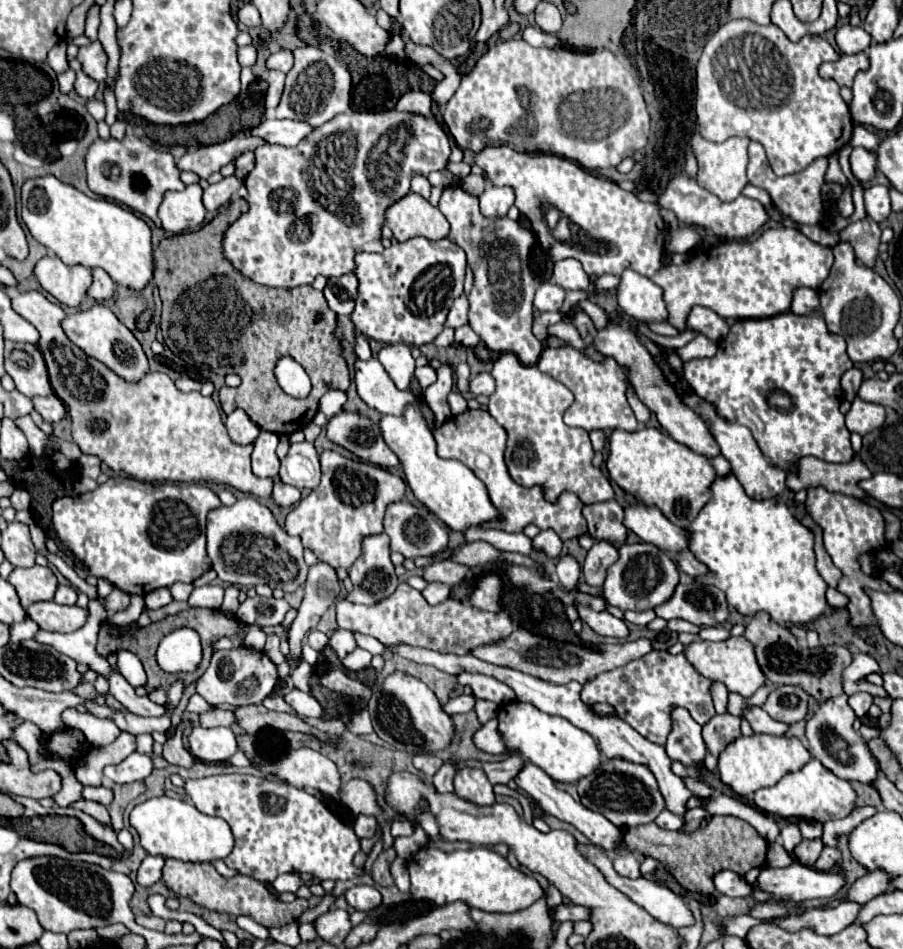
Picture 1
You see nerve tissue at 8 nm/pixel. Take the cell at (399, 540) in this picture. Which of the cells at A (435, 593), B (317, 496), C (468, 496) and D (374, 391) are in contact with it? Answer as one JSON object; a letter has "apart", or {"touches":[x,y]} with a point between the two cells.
{"A":"apart","B":{"touches":[385,509]},"C":{"touches":[431,512]},"D":"apart"}

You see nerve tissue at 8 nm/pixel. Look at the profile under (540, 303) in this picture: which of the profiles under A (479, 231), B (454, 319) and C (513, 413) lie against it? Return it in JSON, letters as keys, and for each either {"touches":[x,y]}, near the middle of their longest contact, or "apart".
{"A":{"touches":[534,295]},"B":"apart","C":"apart"}

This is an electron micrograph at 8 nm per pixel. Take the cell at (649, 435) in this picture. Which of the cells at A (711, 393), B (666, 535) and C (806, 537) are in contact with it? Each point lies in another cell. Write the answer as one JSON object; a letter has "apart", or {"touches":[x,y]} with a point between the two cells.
{"A":"apart","B":{"touches":[663,514]},"C":{"touches":[703,505]}}

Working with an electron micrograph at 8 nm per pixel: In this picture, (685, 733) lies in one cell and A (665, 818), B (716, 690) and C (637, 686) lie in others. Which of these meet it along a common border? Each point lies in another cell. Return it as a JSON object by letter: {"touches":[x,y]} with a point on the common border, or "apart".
{"A":"apart","B":"apart","C":{"touches":[671,719]}}

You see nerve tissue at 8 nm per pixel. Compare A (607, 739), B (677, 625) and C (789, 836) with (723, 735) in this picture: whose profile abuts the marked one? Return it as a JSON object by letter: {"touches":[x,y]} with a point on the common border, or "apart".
{"A":"apart","B":"apart","C":"apart"}

